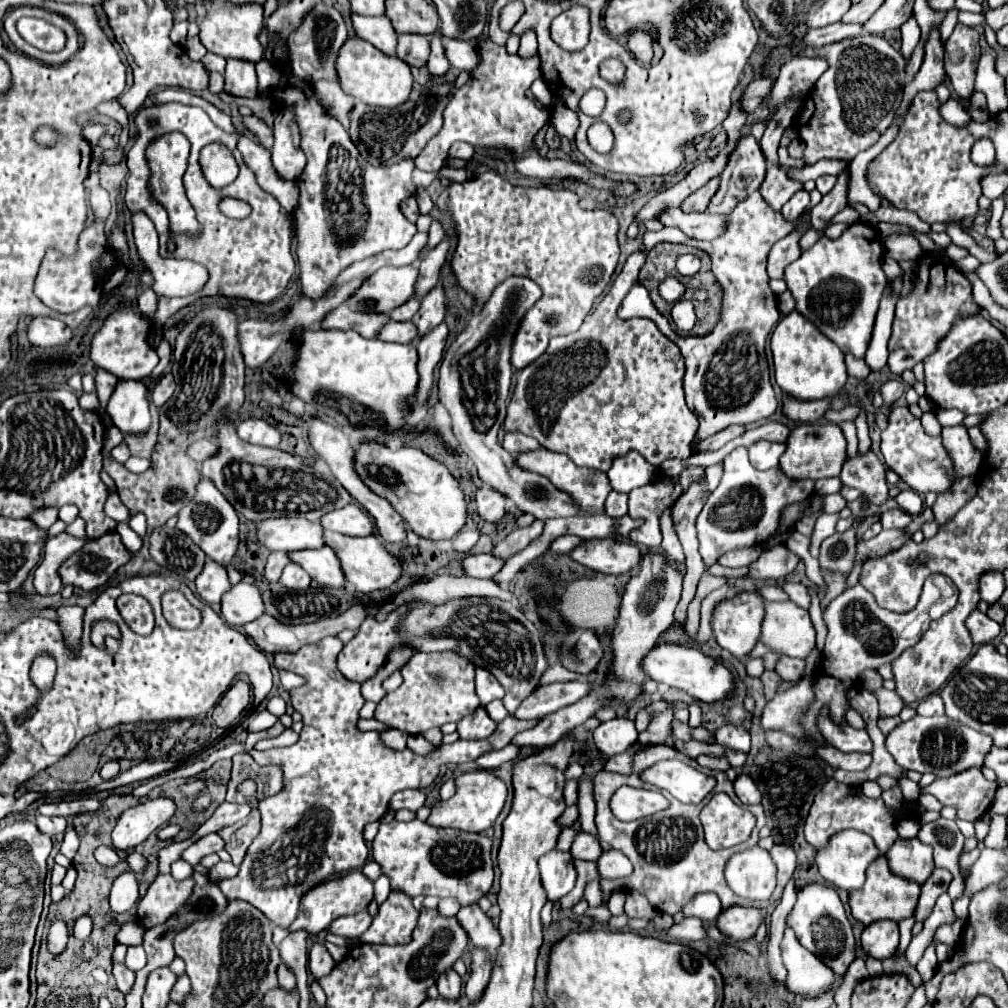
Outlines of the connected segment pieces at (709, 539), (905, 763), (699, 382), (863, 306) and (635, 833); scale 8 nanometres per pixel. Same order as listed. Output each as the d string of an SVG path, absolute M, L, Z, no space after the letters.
M736 447L724 459L724 477L718 489L708 497L704 509L698 515L696 529L700 541L700 555L706 565L714 565L716 559L732 549L744 549L762 545L776 535L780 509L790 503L804 501L814 493L814 481L788 479L780 469L758 471L748 461L748 449Z
M916 715L910 721L900 723L888 737L886 749L894 757L894 761L904 769L914 769L920 773L932 771L936 777L950 777L958 771L966 771L970 767L980 767L986 751L990 751L992 739L982 735L958 721L942 717L920 717Z
M756 191L750 197L746 197L736 211L732 211L728 229L722 237L714 241L696 241L686 237L678 227L664 227L656 233L646 231L642 237L642 253L650 253L658 243L688 243L694 247L700 247L706 251L712 259L712 273L716 277L716 283L722 289L722 309L720 319L710 335L704 337L678 337L678 333L672 331L666 317L658 313L658 309L652 305L646 287L642 287L640 281L634 283L630 293L624 297L618 317L632 319L632 317L646 317L652 319L658 329L672 339L684 357L686 373L684 373L684 393L686 403L690 411L698 417L698 439L706 439L728 425L748 425L760 419L770 417L778 401L774 397L774 389L770 385L768 375L768 361L764 353L764 345L768 335L772 333L774 325L778 323L778 301L772 289L768 287L768 273L766 273L766 257L772 245L786 237L796 223L784 221L780 213L774 213L764 201L762 195Z
M856 221L848 225L838 239L824 235L812 249L806 249L786 267L784 281L796 299L798 313L810 319L842 353L864 357L874 329L882 287L886 285L886 275L882 271L882 241L870 225Z
M648 745L648 747L642 747L636 757L634 757L634 773L630 777L624 777L624 775L616 775L616 773L608 773L608 771L600 771L596 777L594 777L594 799L596 799L596 827L598 827L598 835L600 835L600 845L604 851L610 851L610 849L616 849L616 851L622 851L634 865L634 873L630 877L624 877L624 879L602 879L600 885L602 885L602 891L604 891L604 901L608 901L612 889L616 887L628 887L628 889L634 889L634 891L640 891L646 895L646 899L650 901L652 907L656 907L658 911L662 913L668 913L668 915L674 915L678 911L682 911L682 907L696 895L696 893L706 893L706 891L714 891L724 909L728 907L734 907L734 905L740 905L742 899L736 899L736 895L732 893L732 889L728 887L726 879L724 879L724 867L728 863L728 859L734 855L734 853L740 853L745 849L754 847L759 841L759 831L766 821L766 815L764 815L764 807L762 805L752 805L750 811L754 813L756 817L756 825L753 829L750 839L742 845L738 845L736 849L728 849L728 851L712 851L706 841L704 841L704 833L700 827L692 827L694 819L698 819L700 815L700 809L702 809L702 803L700 805L682 805L678 799L670 801L670 807L666 811L660 811L658 815L654 817L648 817L648 819L642 819L642 821L632 821L632 823L622 823L618 819L614 819L608 803L610 803L610 797L614 795L614 791L620 787L620 785L632 785L632 787L642 787L642 789L654 789L654 785L650 783L644 783L640 779L640 773L646 769L646 767L652 767L654 763L662 761L662 759L682 759L686 761L688 765L692 767L698 767L694 759L670 749L670 747L664 747L664 745Z

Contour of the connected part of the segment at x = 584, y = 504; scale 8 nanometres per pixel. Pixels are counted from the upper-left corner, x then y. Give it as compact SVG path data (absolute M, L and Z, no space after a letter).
M540 447L538 451L526 453L526 455L518 455L518 465L526 467L526 471L534 471L534 473L546 475L558 489L570 493L572 499L582 507L582 515L594 515L596 511L604 511L604 501L606 501L608 493L612 491L606 473L594 471L594 469L586 469L586 467L578 467L568 459L568 455L546 451L544 447Z

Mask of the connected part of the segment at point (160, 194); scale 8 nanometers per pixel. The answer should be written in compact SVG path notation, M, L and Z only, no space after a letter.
M170 132L164 137L158 137L156 141L152 141L152 145L146 151L148 163L150 163L150 171L152 171L152 179L150 179L150 187L154 191L154 197L168 207L168 215L170 221L174 221L174 233L190 233L190 235L198 235L200 233L200 223L196 219L196 211L190 205L184 185L182 185L182 175L186 171L186 161L190 155L190 142L179 132Z

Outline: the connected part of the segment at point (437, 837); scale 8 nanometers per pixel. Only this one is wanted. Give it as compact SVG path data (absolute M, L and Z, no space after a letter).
M414 819L410 823L382 823L376 839L372 841L372 853L374 861L382 867L382 873L390 877L392 889L406 891L410 897L456 897L460 905L470 905L492 887L494 865L490 845L492 841L480 833L468 833L452 827L432 827L426 821Z

